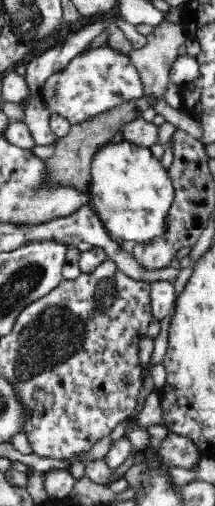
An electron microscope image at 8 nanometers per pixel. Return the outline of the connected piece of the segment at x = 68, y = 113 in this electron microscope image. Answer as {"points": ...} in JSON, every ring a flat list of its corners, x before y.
{"points":[[108,44,76,56,66,68,52,74,42,86,42,98,48,108,76,124,108,110,122,101,143,96,143,84,128,55,116,52]]}

